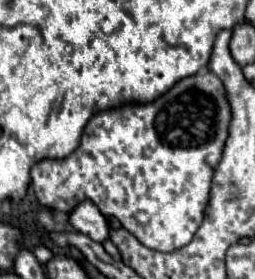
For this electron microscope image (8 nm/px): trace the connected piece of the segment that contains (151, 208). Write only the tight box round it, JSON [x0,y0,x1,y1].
[30,70,232,252]

